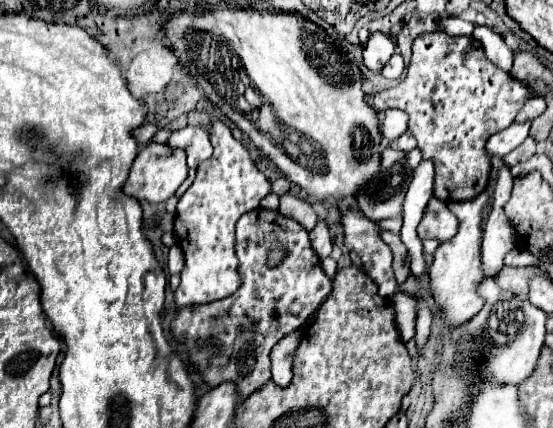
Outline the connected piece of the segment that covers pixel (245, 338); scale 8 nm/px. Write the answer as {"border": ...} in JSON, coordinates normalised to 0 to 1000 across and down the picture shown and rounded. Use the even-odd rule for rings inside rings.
{"border":[[[463,486],[445,495],[427,523],[427,598],[434,607],[438,668],[427,687],[358,715],[325,720],[311,752],[311,780],[333,799],[344,841],[380,902],[401,893],[434,897],[441,935],[488,888],[488,818],[521,776],[553,757],[597,687],[600,659],[582,636],[579,603],[561,579],[557,542],[503,491]],[[488,565],[517,565],[521,598],[503,626],[481,621]],[[405,846],[405,850],[401,850]]]}

